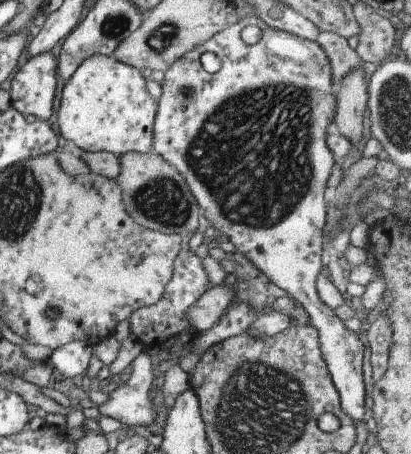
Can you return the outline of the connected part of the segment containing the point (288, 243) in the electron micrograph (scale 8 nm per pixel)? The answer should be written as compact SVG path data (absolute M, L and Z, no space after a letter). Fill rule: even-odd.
M250 16L238 20L230 27L224 28L216 35L213 35L206 43L196 46L193 50L187 51L183 56L174 60L168 69L163 72L161 81L161 95L158 100L158 107L155 109L153 121L153 136L151 149L160 157L164 158L178 173L184 178L189 187L191 196L196 205L200 208L201 214L210 223L213 229L218 229L220 233L228 237L230 243L234 245L236 252L244 255L258 271L267 277L279 289L283 289L288 296L295 301L299 301L303 310L307 313L308 323L316 328L319 339L319 350L322 359L325 361L327 372L331 377L332 383L339 395L339 404L342 411L351 419L358 421L362 419L364 413L364 385L362 384L362 343L358 339L356 332L348 330L332 310L324 305L316 295L314 287L315 277L324 270L324 263L320 262L320 254L325 247L323 243L322 227L325 223L326 211L326 181L331 169L335 167L338 160L333 157L331 151L326 147L325 139L330 131L333 119L332 111L335 110L336 93L332 91L331 67L328 58L322 48L314 41L310 41L290 32L275 30L268 27L258 17ZM247 25L256 25L260 29L260 39L252 45L246 44L240 38L240 31ZM209 51L218 57L220 67L214 73L208 73L200 64L200 55ZM186 87L186 93L180 93L180 89Z

